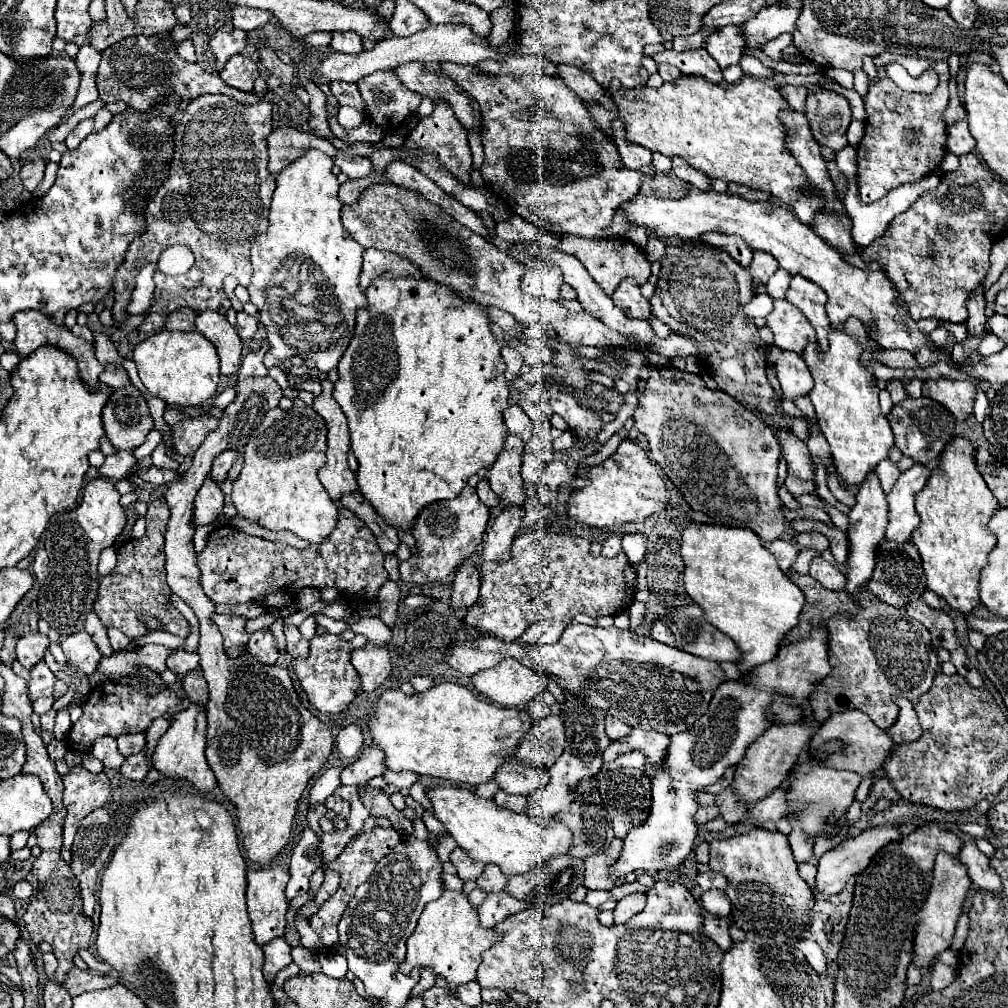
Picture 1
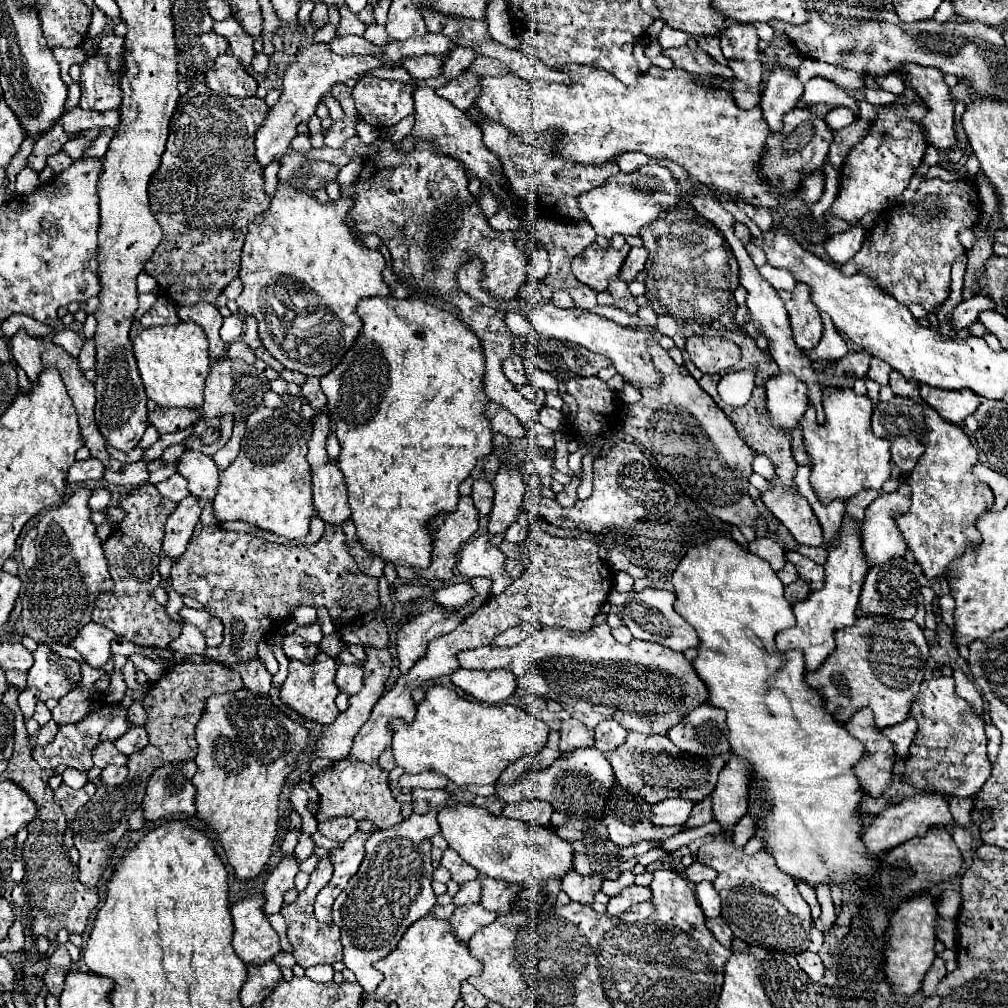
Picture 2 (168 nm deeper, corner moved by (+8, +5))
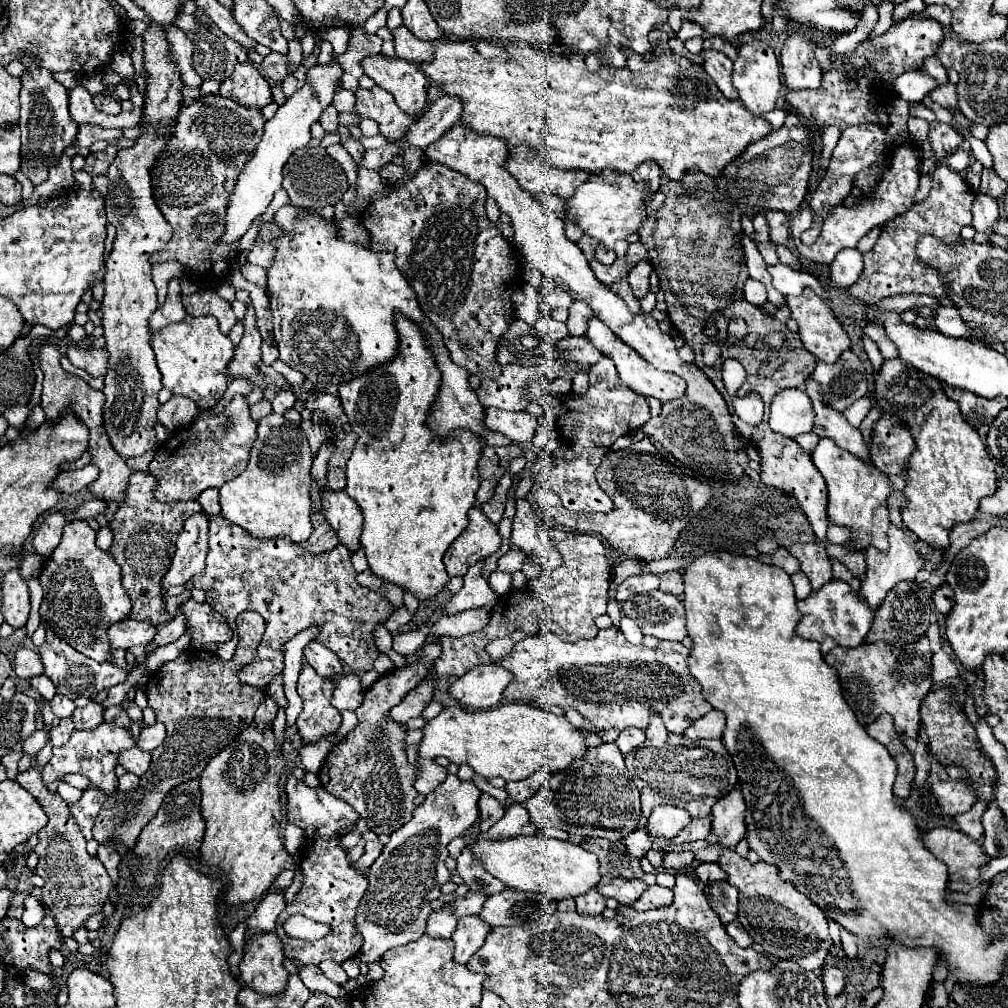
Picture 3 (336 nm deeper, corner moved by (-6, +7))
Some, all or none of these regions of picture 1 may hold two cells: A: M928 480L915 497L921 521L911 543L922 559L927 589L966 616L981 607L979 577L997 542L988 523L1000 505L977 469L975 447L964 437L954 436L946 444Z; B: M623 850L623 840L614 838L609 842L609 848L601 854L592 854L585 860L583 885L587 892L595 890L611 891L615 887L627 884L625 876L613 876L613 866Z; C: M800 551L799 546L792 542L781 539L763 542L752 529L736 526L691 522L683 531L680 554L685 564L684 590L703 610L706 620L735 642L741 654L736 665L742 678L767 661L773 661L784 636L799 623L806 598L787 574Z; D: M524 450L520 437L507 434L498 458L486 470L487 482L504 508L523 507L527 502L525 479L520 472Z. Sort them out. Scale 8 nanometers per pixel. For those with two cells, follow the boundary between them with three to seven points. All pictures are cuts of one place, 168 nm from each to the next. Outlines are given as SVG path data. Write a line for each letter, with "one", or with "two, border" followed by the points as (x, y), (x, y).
A: one
B: one
C: two, border (763, 542), (762, 545), (786, 574)
D: one

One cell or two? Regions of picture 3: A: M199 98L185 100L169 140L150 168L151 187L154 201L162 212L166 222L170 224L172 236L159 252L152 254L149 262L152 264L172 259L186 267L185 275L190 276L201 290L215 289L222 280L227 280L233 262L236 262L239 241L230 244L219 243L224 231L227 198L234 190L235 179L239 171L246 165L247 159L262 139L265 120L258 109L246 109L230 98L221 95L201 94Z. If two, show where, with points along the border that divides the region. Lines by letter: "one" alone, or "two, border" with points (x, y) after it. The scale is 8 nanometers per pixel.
A: one

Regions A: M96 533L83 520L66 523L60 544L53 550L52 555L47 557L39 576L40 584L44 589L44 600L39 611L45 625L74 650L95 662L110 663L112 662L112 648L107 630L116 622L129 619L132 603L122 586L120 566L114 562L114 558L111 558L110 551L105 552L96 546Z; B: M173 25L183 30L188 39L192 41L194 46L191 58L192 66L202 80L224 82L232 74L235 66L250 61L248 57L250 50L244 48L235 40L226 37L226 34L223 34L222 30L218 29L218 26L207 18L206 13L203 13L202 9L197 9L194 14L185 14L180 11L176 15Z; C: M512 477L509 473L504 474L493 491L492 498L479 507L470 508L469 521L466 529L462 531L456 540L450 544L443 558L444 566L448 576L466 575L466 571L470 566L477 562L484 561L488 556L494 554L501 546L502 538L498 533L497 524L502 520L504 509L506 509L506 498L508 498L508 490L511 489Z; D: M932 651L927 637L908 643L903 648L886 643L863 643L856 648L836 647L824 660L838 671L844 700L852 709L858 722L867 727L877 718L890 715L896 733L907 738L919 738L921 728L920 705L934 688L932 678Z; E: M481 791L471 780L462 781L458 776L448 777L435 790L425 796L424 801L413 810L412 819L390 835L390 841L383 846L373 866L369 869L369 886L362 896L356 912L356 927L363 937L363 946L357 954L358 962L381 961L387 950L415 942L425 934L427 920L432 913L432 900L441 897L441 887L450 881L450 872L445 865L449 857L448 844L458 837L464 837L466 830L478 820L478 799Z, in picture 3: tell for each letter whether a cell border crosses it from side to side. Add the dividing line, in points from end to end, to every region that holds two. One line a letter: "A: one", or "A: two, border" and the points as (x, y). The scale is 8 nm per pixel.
A: one
B: one
C: two, border (480, 506), (481, 512), (496, 525)
D: one
E: one

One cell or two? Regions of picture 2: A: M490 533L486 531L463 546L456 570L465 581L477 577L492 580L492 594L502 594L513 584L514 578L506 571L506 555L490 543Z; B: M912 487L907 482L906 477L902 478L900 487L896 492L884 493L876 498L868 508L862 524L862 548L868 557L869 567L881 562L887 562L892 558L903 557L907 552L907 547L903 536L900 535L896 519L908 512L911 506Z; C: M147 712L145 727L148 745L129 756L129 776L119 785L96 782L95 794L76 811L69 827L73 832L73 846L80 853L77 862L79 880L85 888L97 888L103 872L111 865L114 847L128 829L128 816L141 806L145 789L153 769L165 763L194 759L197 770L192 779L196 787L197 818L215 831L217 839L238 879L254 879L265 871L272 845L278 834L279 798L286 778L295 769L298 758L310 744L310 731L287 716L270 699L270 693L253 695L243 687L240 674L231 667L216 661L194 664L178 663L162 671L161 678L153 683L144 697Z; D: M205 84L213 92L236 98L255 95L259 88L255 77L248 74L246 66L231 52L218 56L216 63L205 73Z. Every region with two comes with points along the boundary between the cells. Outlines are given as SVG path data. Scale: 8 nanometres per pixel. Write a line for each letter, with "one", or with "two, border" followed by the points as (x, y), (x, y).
A: one
B: one
C: two, border (243, 687), (215, 693), (204, 701), (199, 720), (194, 728), (197, 747), (193, 758)
D: one

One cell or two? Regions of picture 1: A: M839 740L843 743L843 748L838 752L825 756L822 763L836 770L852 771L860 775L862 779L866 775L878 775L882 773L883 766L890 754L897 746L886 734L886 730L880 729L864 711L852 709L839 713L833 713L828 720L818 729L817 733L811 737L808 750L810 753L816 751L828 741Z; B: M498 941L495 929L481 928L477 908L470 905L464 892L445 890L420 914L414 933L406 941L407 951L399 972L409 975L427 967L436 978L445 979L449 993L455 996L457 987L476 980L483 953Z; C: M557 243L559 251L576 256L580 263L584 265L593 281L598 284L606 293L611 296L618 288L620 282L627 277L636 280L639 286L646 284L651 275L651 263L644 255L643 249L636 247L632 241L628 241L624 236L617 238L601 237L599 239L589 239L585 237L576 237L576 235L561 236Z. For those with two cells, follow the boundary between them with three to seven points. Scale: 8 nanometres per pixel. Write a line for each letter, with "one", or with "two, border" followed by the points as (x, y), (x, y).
A: one
B: one
C: one

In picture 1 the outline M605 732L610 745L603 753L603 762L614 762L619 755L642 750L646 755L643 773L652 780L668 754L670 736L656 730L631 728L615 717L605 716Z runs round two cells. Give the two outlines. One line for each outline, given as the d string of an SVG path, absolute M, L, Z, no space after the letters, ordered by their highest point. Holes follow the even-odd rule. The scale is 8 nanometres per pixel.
M605 716L605 732L610 742L625 739L631 731L632 728L626 723L612 716Z
M632 728L628 737L618 741L611 741L603 753L603 762L614 762L619 755L631 751L642 750L646 755L646 765L643 773L652 780L660 766L664 764L664 758L668 754L670 736L656 730Z

